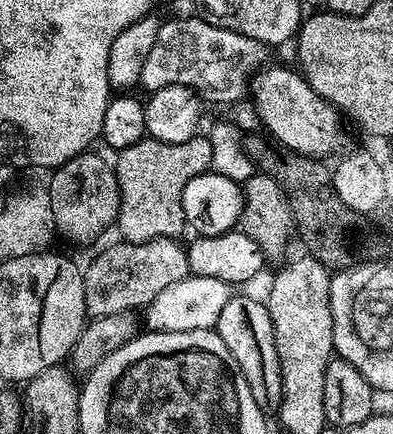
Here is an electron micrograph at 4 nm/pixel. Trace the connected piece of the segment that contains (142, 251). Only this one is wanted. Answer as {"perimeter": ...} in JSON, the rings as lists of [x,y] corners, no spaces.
{"perimeter":[[[156,238],[146,242],[117,240],[114,246],[97,254],[84,267],[83,296],[85,313],[90,319],[111,316],[115,312],[134,312],[148,307],[150,302],[171,284],[190,277],[189,265],[185,259],[186,247],[175,238]]]}

